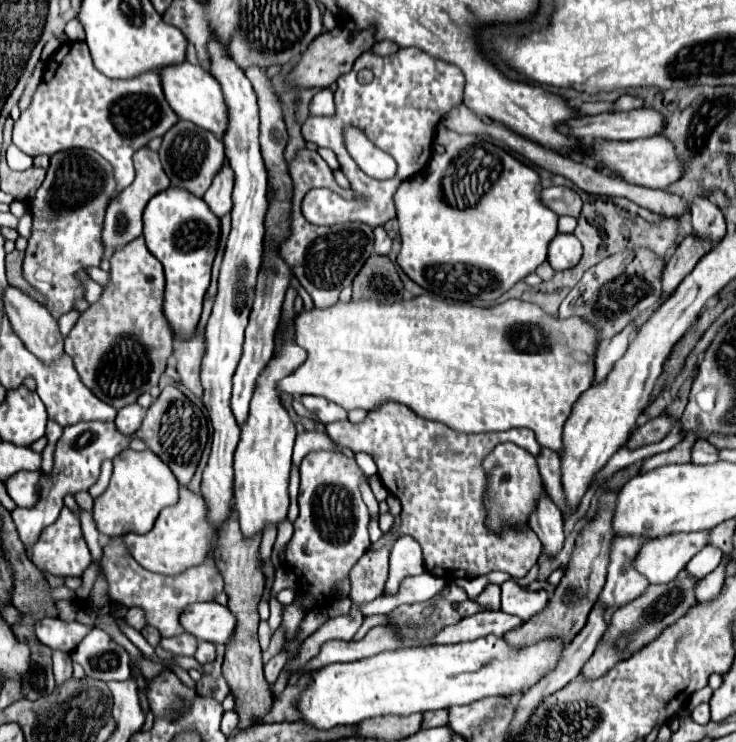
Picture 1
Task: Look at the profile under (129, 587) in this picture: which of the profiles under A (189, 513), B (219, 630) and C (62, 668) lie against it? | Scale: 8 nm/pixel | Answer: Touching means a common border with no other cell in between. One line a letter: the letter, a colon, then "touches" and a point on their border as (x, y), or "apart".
A: touches (152, 571)
B: touches (186, 607)
C: apart

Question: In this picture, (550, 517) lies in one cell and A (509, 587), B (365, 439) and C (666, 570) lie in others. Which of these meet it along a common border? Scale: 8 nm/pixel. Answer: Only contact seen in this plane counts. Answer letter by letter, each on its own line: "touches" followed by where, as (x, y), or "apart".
A: apart
B: touches (537, 537)
C: apart

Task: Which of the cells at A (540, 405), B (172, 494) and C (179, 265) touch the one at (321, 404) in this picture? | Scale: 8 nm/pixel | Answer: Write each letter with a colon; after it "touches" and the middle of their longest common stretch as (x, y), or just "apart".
A: touches (327, 399)
B: apart
C: apart

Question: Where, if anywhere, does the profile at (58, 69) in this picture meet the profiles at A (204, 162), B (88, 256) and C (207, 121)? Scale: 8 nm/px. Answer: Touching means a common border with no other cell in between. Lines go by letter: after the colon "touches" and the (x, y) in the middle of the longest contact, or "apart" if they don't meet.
A: touches (170, 127)
B: touches (99, 155)
C: touches (164, 96)

